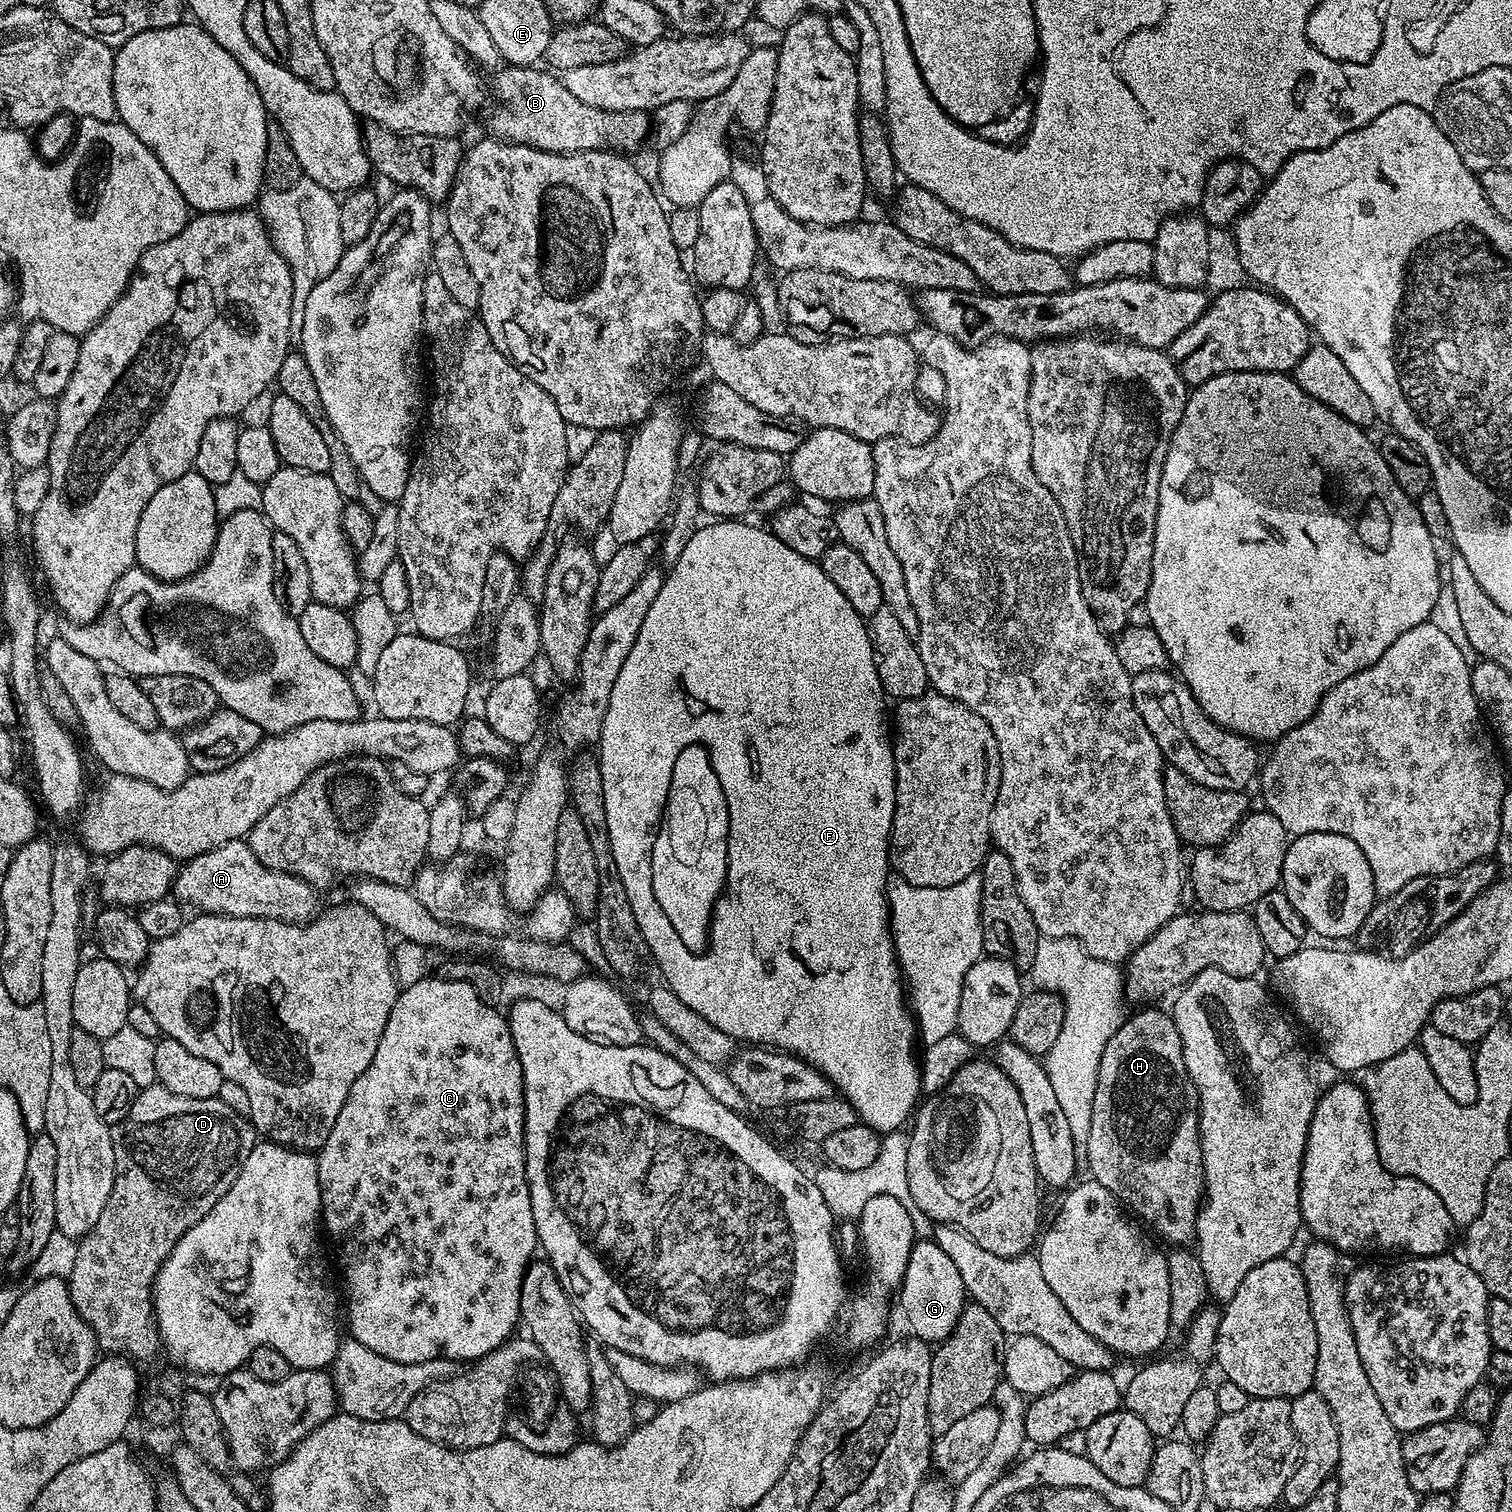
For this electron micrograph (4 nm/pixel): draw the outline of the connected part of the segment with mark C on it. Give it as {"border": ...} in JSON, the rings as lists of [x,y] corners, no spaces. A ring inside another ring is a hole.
{"border":[[[436,974],[403,989],[396,997],[394,1010],[390,1010],[386,1030],[382,1030],[370,1066],[366,1066],[358,1082],[350,1086],[350,1094],[346,1094],[346,1102],[342,1110],[338,1110],[334,1130],[330,1130],[330,1138],[320,1147],[316,1165],[322,1228],[327,1239],[328,1236],[332,1239],[332,1248],[340,1263],[340,1276],[344,1279],[342,1292],[346,1297],[346,1328],[352,1331],[349,1332],[351,1339],[362,1342],[362,1346],[374,1350],[374,1354],[382,1354],[382,1358],[403,1364],[421,1364],[427,1360],[475,1362],[515,1333],[512,1331],[516,1324],[518,1328],[521,1323],[522,1278],[537,1255],[538,1241],[524,1161],[522,1062],[518,1050],[514,1050],[514,1038],[505,1013],[499,1007],[482,1002],[474,986],[455,978],[439,980]]]}

